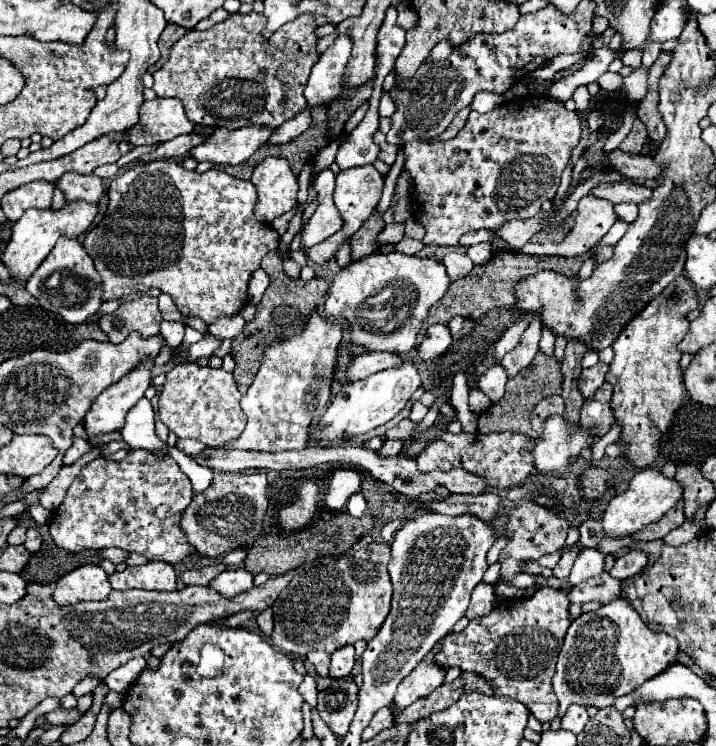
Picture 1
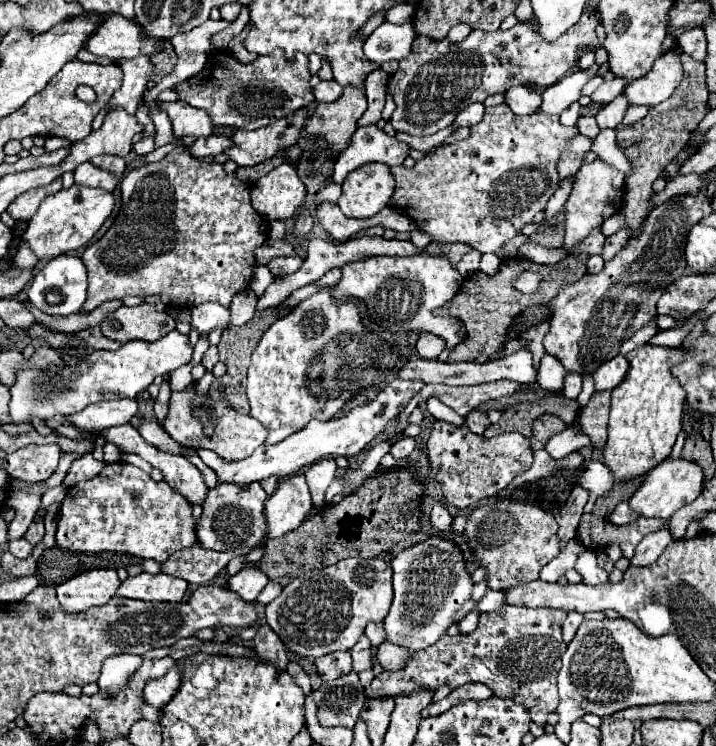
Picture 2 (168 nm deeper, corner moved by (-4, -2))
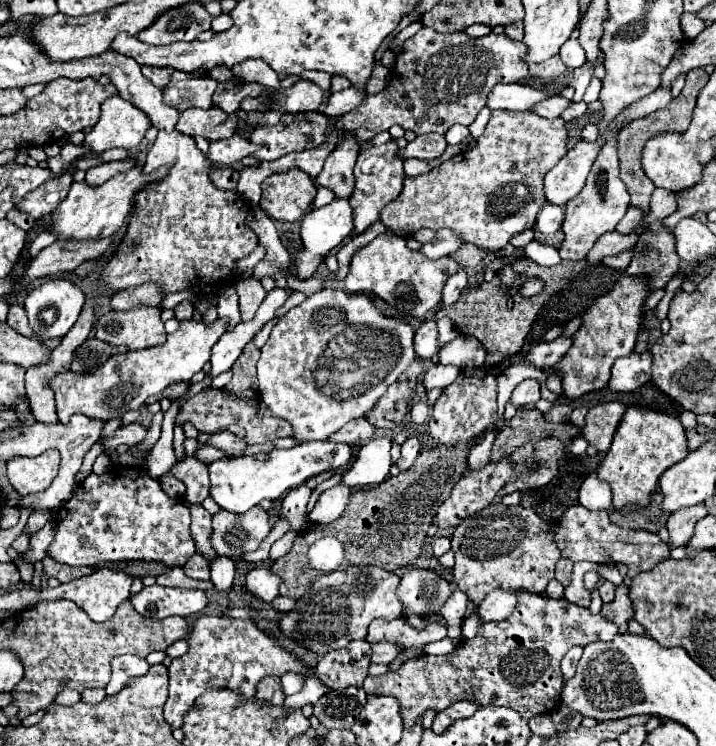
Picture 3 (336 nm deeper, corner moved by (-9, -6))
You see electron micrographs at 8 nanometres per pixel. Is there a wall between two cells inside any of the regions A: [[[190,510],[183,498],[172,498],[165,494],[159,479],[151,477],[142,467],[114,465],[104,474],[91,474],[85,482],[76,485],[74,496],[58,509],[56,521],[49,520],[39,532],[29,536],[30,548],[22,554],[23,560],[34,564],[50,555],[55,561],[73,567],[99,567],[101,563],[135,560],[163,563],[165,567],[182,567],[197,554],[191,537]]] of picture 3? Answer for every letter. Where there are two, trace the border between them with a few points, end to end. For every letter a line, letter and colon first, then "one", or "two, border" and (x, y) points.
A: two, border (55, 522), (54, 537), (46, 550), (48, 553)

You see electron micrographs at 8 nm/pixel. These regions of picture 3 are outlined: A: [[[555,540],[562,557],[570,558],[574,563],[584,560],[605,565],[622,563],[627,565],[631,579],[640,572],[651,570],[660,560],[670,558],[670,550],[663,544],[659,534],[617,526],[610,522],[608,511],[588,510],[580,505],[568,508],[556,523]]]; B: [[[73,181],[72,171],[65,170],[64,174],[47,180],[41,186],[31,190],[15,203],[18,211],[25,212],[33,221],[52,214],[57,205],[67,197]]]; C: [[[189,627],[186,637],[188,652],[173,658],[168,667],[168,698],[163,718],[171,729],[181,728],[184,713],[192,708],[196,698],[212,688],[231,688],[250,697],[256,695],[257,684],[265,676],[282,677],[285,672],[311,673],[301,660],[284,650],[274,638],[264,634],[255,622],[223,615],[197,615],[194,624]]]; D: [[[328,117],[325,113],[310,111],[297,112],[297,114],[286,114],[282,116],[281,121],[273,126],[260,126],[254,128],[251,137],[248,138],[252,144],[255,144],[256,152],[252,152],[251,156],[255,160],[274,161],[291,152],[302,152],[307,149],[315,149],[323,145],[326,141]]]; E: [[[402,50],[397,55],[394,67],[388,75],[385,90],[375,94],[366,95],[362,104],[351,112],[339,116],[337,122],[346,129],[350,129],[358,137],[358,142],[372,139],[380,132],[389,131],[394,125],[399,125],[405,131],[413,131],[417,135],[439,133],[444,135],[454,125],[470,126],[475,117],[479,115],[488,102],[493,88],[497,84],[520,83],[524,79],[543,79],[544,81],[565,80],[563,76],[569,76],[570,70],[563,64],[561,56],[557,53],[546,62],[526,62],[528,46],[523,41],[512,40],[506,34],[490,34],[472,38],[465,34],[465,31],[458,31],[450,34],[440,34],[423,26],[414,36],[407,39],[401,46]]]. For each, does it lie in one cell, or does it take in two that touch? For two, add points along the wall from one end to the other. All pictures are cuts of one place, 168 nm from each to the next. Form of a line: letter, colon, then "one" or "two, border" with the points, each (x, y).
A: one
B: one
C: one
D: one
E: one

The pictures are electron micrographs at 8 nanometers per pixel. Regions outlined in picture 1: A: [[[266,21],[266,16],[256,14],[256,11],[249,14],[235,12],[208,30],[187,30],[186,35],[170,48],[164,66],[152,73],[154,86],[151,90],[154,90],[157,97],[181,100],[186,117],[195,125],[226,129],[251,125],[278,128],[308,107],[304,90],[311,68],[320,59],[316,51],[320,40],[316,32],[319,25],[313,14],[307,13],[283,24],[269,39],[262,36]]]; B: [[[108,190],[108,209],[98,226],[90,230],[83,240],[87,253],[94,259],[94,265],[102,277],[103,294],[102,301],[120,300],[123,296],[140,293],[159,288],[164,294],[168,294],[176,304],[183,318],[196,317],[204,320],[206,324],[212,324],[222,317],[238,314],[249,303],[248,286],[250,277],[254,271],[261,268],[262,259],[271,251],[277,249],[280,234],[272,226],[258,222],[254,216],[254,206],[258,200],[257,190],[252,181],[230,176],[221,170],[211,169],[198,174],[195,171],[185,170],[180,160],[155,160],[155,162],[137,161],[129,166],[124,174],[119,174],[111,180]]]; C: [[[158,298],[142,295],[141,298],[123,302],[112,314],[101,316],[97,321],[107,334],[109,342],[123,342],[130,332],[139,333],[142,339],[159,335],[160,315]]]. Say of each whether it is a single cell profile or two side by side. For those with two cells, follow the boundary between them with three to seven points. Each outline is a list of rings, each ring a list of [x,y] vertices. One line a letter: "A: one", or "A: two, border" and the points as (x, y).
A: one
B: one
C: one

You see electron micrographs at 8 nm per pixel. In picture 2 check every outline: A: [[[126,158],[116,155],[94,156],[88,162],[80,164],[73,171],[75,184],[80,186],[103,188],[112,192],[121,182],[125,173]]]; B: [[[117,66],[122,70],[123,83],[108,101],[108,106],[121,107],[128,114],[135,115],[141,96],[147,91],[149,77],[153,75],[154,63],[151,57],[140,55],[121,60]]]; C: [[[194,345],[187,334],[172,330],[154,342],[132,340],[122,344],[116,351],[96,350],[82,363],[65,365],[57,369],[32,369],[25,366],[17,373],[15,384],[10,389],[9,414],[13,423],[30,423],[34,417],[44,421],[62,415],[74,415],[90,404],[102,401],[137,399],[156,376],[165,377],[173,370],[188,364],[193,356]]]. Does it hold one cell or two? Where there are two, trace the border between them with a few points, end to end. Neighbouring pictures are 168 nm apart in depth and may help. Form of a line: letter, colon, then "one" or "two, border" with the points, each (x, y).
A: two, border (89, 161), (105, 169), (120, 177)
B: one
C: one

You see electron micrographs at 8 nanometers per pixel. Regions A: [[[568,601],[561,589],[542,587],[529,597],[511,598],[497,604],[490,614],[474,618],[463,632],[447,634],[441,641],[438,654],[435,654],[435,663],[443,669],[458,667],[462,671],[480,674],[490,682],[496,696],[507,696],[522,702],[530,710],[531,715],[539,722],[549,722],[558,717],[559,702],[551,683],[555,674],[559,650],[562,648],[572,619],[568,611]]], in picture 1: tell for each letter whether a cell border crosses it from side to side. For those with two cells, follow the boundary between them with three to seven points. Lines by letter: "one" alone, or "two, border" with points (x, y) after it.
A: one

